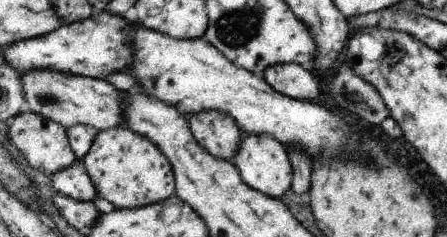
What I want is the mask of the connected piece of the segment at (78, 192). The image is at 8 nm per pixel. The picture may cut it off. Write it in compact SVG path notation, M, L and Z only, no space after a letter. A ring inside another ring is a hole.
M80 159L74 166L56 174L53 185L59 193L72 196L82 202L94 202L100 198L100 192L90 177L87 166Z

